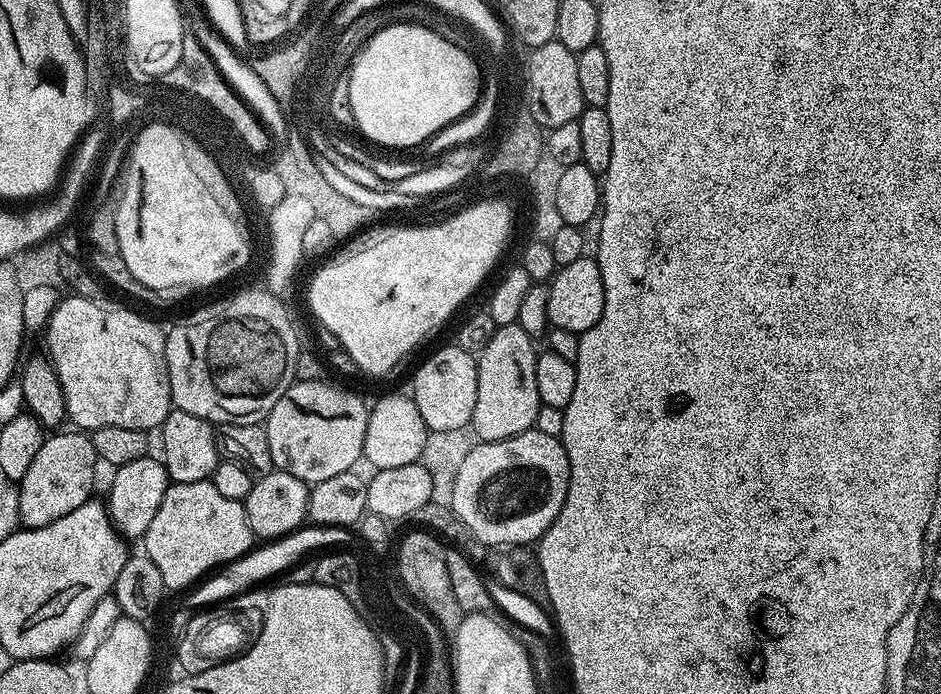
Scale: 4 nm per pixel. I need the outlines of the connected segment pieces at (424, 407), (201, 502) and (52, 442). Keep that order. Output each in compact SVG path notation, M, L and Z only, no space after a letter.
M452 342L421 362L420 369L412 376L410 395L429 432L458 430L471 425L474 402L478 398L477 363L477 357L473 353L456 347Z
M207 479L169 483L166 498L162 498L162 506L158 506L158 514L154 514L154 519L150 521L142 544L143 555L148 556L154 566L158 566L165 589L188 590L213 570L227 566L251 551L254 537L243 503L224 497L211 479Z
M80 430L64 431L57 431L44 439L38 454L34 454L34 462L30 462L26 474L18 482L20 524L25 528L41 528L58 522L58 518L66 518L70 510L78 510L78 506L93 499L98 457L91 435Z

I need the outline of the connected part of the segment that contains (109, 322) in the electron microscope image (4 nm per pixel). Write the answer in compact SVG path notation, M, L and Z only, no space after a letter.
M77 294L66 296L65 300L63 297L57 303L52 315L47 317L43 332L44 340L48 343L46 355L52 361L66 398L68 420L76 423L73 425L80 430L95 430L102 426L159 429L174 408L168 364L164 360L165 329L160 329L154 321L128 308L107 308L107 303L90 301Z

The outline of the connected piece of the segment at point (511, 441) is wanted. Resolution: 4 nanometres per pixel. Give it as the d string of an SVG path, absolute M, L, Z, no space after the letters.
M529 430L518 434L514 438L506 438L498 442L490 442L489 444L483 442L476 443L474 450L470 450L470 454L466 454L466 458L462 461L462 466L458 470L458 478L454 478L454 498L452 499L450 508L451 511L456 511L457 518L484 544L492 544L491 546L522 544L528 546L533 542L539 541L544 531L554 522L554 518L558 518L558 514L562 510L564 499L568 493L569 482L570 462L568 461L568 455L564 449L563 439L558 436L551 436L550 434L542 434L535 430Z

